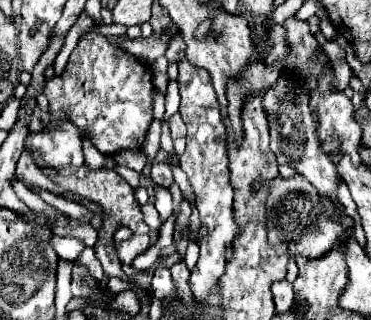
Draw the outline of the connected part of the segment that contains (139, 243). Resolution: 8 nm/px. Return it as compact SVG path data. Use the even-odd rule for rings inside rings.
M132 235L130 239L122 241L116 245L116 251L118 251L118 257L122 261L122 265L132 265L132 261L146 251L146 237L142 235Z

